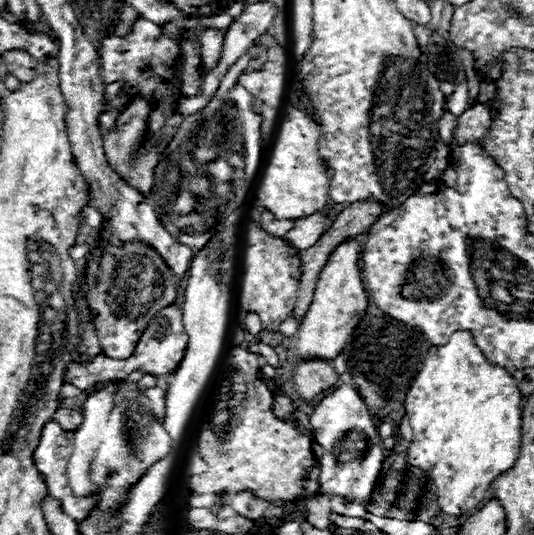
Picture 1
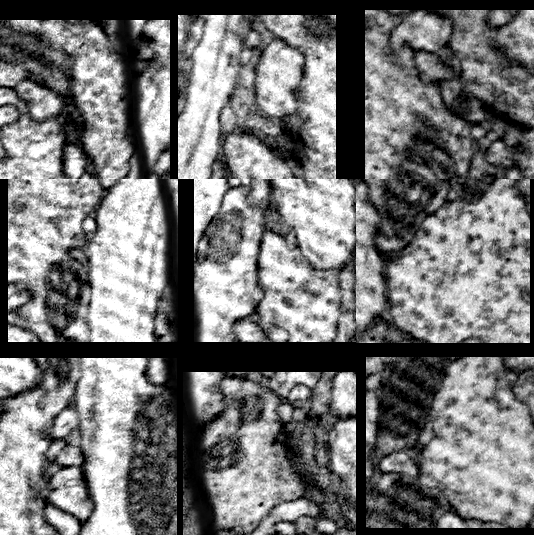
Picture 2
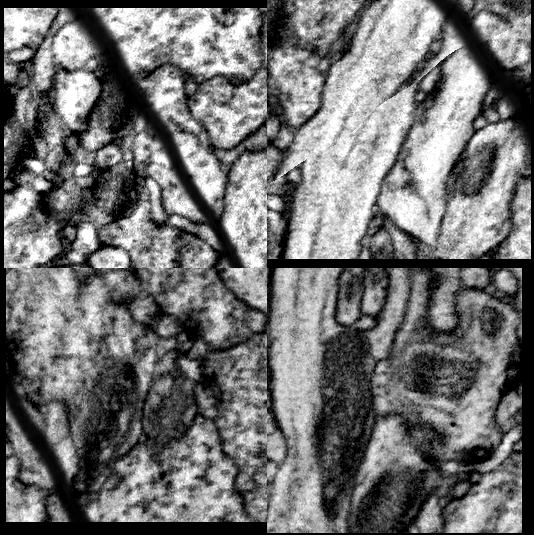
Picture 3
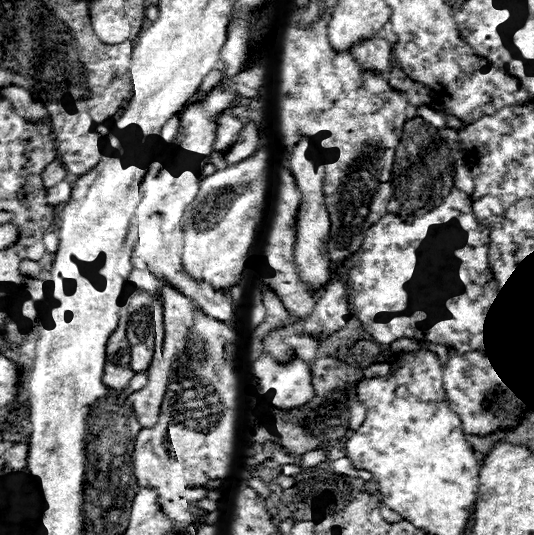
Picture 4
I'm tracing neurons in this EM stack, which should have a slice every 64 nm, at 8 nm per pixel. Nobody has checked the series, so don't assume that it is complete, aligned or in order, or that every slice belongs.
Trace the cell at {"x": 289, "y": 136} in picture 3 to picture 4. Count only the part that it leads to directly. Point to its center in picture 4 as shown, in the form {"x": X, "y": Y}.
{"x": 60, "y": 193}

